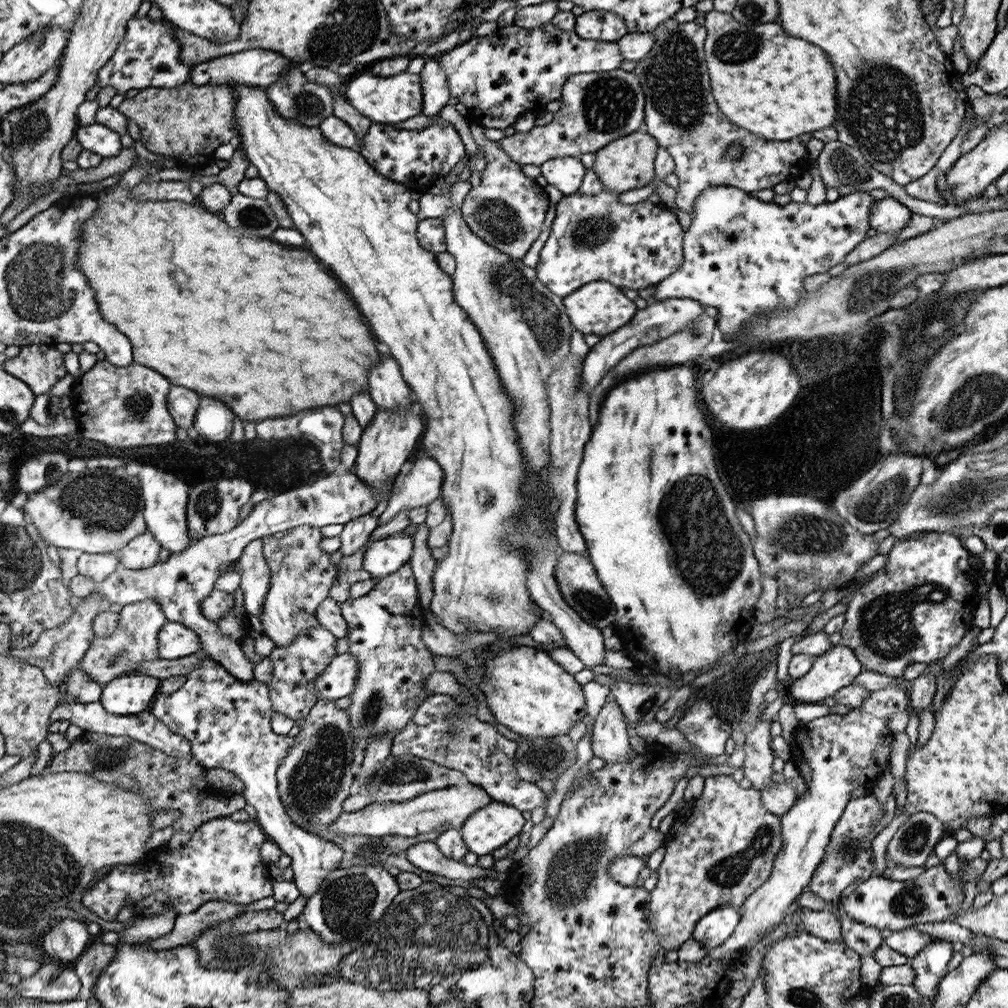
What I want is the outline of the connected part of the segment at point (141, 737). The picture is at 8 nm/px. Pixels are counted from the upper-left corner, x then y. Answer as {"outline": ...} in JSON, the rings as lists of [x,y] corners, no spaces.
{"outline":[[[98,702],[90,703],[74,703],[71,705],[60,705],[52,711],[50,714],[49,725],[56,720],[67,720],[70,724],[82,728],[82,730],[89,730],[92,732],[99,732],[109,734],[110,736],[129,736],[138,742],[143,742],[152,748],[157,748],[170,756],[178,756],[186,758],[191,754],[190,741],[174,731],[171,731],[163,722],[160,722],[150,711],[144,711],[143,713],[134,715],[115,715],[109,713]]]}

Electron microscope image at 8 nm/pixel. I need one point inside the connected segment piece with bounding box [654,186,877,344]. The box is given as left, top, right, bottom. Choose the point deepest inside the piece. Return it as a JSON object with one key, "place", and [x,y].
{"place":[745,257]}

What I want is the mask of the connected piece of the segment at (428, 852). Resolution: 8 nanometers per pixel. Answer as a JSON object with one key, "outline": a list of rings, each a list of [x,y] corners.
{"outline":[[[423,841],[407,848],[406,858],[414,866],[454,880],[474,880],[474,878],[491,877],[501,881],[508,880],[510,871],[498,874],[494,868],[480,868],[477,865],[469,867],[462,861],[448,858],[439,848],[435,841]]]}

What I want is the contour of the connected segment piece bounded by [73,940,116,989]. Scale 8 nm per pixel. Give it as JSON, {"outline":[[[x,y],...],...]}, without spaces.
{"outline":[[[101,940],[92,941],[73,964],[81,986],[94,989],[99,974],[102,974],[102,971],[111,963],[115,953],[116,946],[103,943]]]}

